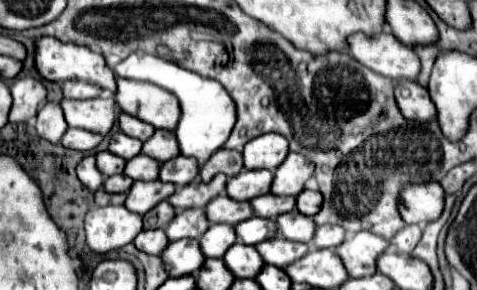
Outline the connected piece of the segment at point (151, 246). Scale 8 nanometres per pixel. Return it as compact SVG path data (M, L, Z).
M142 230L136 238L134 238L134 246L146 254L154 254L160 256L160 252L168 246L168 238L164 234L164 230Z

